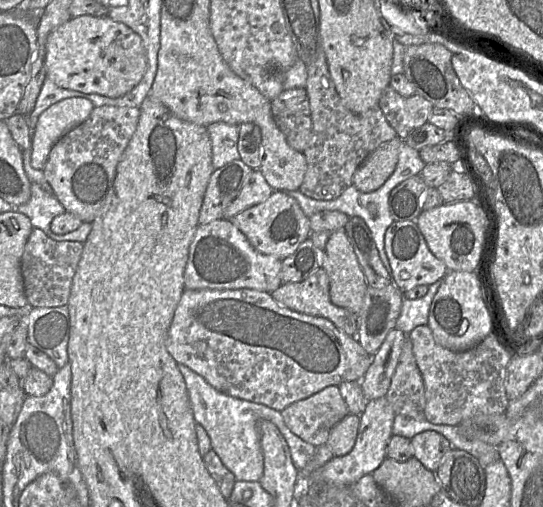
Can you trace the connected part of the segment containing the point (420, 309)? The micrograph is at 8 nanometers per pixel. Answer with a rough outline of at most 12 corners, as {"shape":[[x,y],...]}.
{"shape":[[442,280],[421,298],[403,297],[395,328],[408,335],[427,325],[430,304]]}

